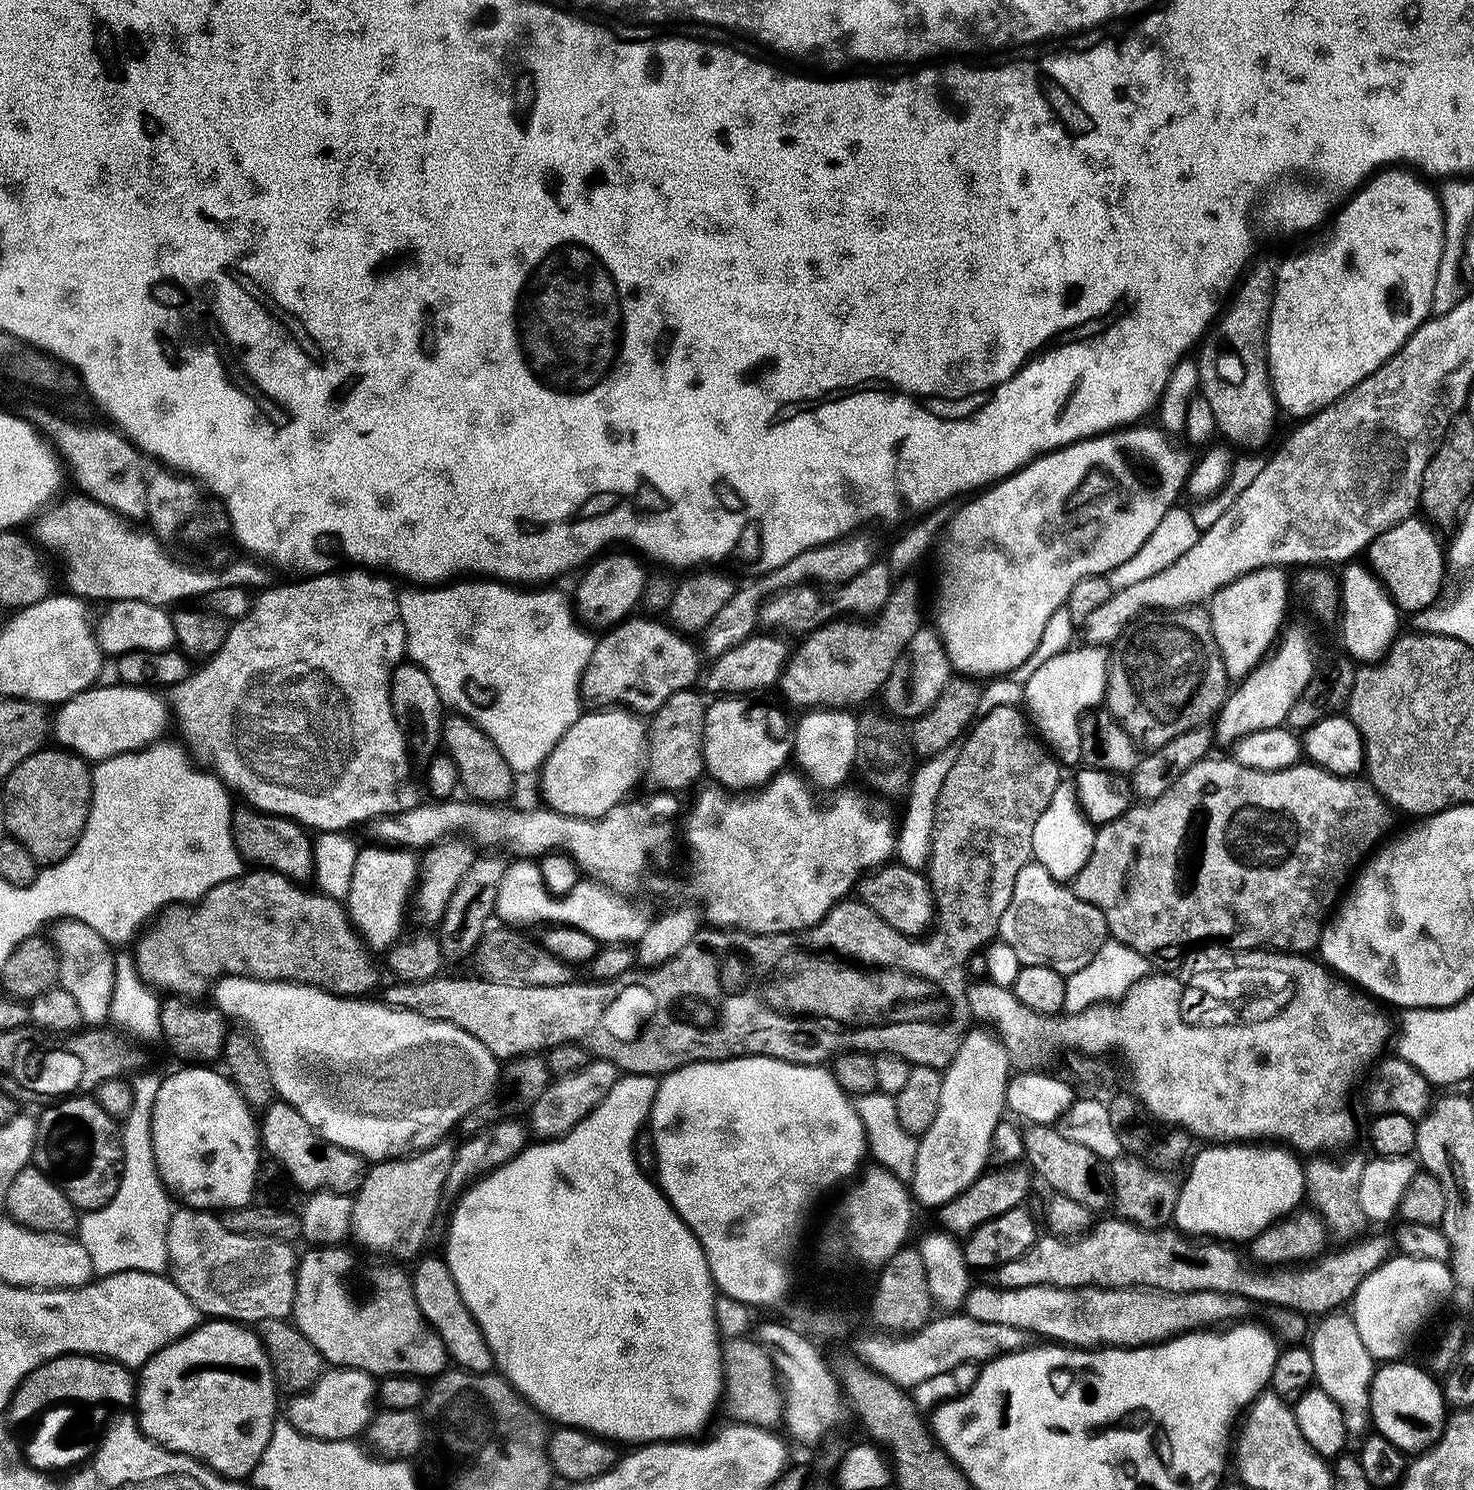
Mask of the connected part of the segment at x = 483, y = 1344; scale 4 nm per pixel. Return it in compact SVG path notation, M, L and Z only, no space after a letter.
M424 1254L415 1261L414 1267L416 1269L410 1272L414 1298L428 1325L436 1331L438 1338L442 1338L442 1346L446 1346L449 1361L457 1369L466 1372L492 1372L492 1351L478 1322L474 1322L474 1314L470 1314L466 1302L462 1302L462 1294L458 1294L458 1286L450 1274L447 1259L440 1257L439 1260L436 1256Z

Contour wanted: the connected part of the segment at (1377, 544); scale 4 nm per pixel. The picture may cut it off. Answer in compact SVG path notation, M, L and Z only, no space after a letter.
M1413 514L1390 526L1386 534L1378 534L1378 538L1374 538L1374 542L1370 542L1367 546L1368 567L1380 579L1401 613L1423 612L1441 599L1446 552L1443 547L1440 549L1440 540L1436 537L1435 531L1437 532L1437 529L1427 519Z

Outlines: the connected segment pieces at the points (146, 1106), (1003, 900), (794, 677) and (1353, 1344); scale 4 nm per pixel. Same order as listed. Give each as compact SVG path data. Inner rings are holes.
M141 1071L139 1074L133 1075L130 1080L134 1106L122 1122L120 1141L124 1147L124 1169L120 1175L118 1194L114 1194L110 1203L100 1211L83 1213L78 1220L78 1239L81 1244L86 1246L86 1254L90 1254L93 1273L100 1276L109 1276L115 1272L163 1273L168 1266L166 1234L168 1233L168 1223L174 1211L174 1204L170 1199L168 1189L160 1181L154 1158L154 1146L152 1145L152 1111L154 1110L154 1098L160 1089L161 1077L148 1071Z
M1000 704L997 708L992 708L988 713L985 711L983 715L979 717L973 723L970 731L963 737L962 743L959 745L960 753L957 751L955 753L950 770L946 774L946 778L942 782L942 790L938 794L938 802L936 803L936 809L934 810L934 826L932 827L932 845L930 846L930 856L928 858L928 863L926 865L926 875L930 886L932 887L932 893L936 899L937 914L934 921L934 927L931 929L930 934L925 935L923 938L917 938L915 936L907 936L902 934L898 930L894 930L894 926L890 926L886 922L882 922L882 918L878 918L878 914L874 914L865 904L860 903L859 899L856 898L845 898L840 901L840 903L835 904L822 919L820 919L815 926L812 928L806 928L802 932L779 932L777 936L757 936L755 932L742 932L739 930L725 930L722 928L717 928L715 926L705 927L703 930L696 933L695 938L689 942L686 946L682 946L682 950L678 950L678 954L673 960L668 960L664 964L659 964L657 968L650 968L647 970L629 970L622 973L614 981L614 987L612 993L608 996L609 985L604 982L587 982L588 984L579 984L579 982L573 982L570 984L559 984L558 986L514 986L513 988L509 984L495 985L494 982L488 980L483 980L481 978L474 978L474 980L454 980L447 976L447 974L441 974L436 977L435 980L427 980L426 982L418 982L417 984L406 984L403 982L392 982L392 985L384 992L384 997L382 997L383 1003L391 1008L400 1008L402 1011L414 1011L418 1015L421 1015L424 1019L434 1019L442 1023L452 1023L455 1027L466 1030L468 1034L472 1034L474 1038L482 1042L482 1045L486 1046L486 1049L496 1057L500 1062L507 1062L514 1056L531 1056L533 1054L544 1054L547 1053L549 1048L554 1046L562 1046L563 1044L581 1044L586 1051L591 1054L597 1060L609 1060L613 1066L624 1074L631 1074L633 1076L655 1076L657 1078L663 1077L665 1074L672 1072L675 1068L683 1068L685 1064L703 1064L705 1062L711 1062L713 1060L732 1060L735 1056L769 1056L770 1058L778 1058L779 1060L785 1060L791 1064L815 1064L817 1066L823 1065L825 1062L831 1061L832 1057L836 1055L837 1052L866 1052L869 1054L891 1054L893 1056L900 1056L904 1060L907 1060L909 1065L912 1066L926 1066L927 1068L938 1068L945 1069L948 1064L954 1058L954 1054L958 1050L961 1040L964 1038L964 1033L966 1031L966 1025L964 1023L970 1020L970 1013L968 1011L968 1002L966 999L966 984L965 981L960 981L960 970L962 974L962 966L967 965L969 957L972 957L976 953L979 953L981 949L985 947L993 939L994 934L999 933L1000 923L1002 922L1002 914L1006 914L1006 906L1010 906L1010 898L1014 898L1014 881L1018 879L1018 870L1022 870L1022 866L1026 866L1032 859L1032 843L1034 842L1034 826L1038 822L1038 818L1042 818L1042 810L1046 810L1046 806L1050 806L1050 802L1054 798L1054 794L1058 790L1058 786L1062 782L1062 776L1060 776L1060 771L1062 771L1062 765L1056 756L1053 755L1051 751L1042 743L1040 736L1037 735L1035 731L1030 727L1030 720L1027 715L1021 709L1016 709L1012 704Z
M904 578L892 589L892 596L884 607L869 622L864 618L837 618L829 620L821 628L813 628L807 633L804 644L789 655L786 666L780 675L778 692L784 695L785 705L793 704L799 710L815 710L817 708L847 709L848 704L863 705L872 695L879 693L884 683L890 678L898 658L906 650L910 638L922 627L920 620L920 588L912 578Z
M1328 1314L1317 1324L1320 1325L1313 1330L1310 1341L1314 1358L1315 1383L1322 1390L1326 1390L1326 1394L1330 1394L1334 1402L1338 1402L1349 1433L1367 1433L1372 1418L1370 1388L1372 1375L1378 1367L1377 1361L1373 1360L1370 1350L1366 1350L1366 1345L1362 1343L1362 1337L1358 1335L1358 1326L1354 1326L1351 1315Z

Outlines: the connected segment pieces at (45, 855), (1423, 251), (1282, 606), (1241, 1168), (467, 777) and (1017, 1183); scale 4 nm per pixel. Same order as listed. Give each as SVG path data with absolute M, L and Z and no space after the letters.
M45 746L39 752L30 754L30 758L26 758L22 762L18 762L18 766L14 766L14 770L5 780L2 781L4 788L4 824L8 827L7 835L11 839L19 842L27 852L36 859L37 865L47 866L62 862L70 854L70 850L74 850L74 846L78 842L78 838L82 834L82 830L88 821L88 808L92 805L92 768L89 761L83 756L79 756L76 752L69 752L66 748L59 746Z
M1389 166L1375 173L1348 197L1343 207L1335 213L1331 223L1319 233L1321 236L1309 248L1286 257L1282 262L1279 261L1276 293L1272 303L1272 313L1268 319L1268 373L1272 379L1274 394L1278 397L1279 407L1283 411L1285 408L1290 415L1300 416L1296 418L1307 418L1330 407L1337 398L1345 396L1351 388L1358 386L1358 382L1362 382L1367 376L1374 374L1374 370L1381 368L1412 337L1416 329L1429 319L1433 311L1432 295L1436 285L1436 275L1444 249L1444 211L1440 205L1437 189L1431 188L1427 184L1429 183L1427 179L1424 181L1419 178L1424 179L1415 171L1405 170L1400 166Z
M1283 567L1259 568L1219 588L1210 601L1214 638L1229 677L1239 682L1272 651L1288 612L1288 576Z
M1216 1142L1198 1152L1187 1165L1188 1177L1180 1184L1174 1217L1175 1227L1187 1235L1250 1242L1259 1232L1295 1212L1305 1199L1304 1164L1296 1161L1297 1153L1287 1147Z
M448 714L444 718L443 751L458 766L460 788L468 791L473 801L500 806L511 797L514 791L514 773L509 764L498 754L498 746L472 720L459 714Z
M1023 1163L1005 1164L993 1167L991 1170L981 1172L980 1177L973 1184L966 1186L966 1190L962 1190L962 1194L940 1205L939 1227L943 1231L957 1238L966 1238L974 1230L978 1230L982 1222L990 1222L990 1218L998 1218L998 1214L1006 1214L1006 1210L1014 1210L1025 1203L1024 1199L1032 1188L1034 1176Z

